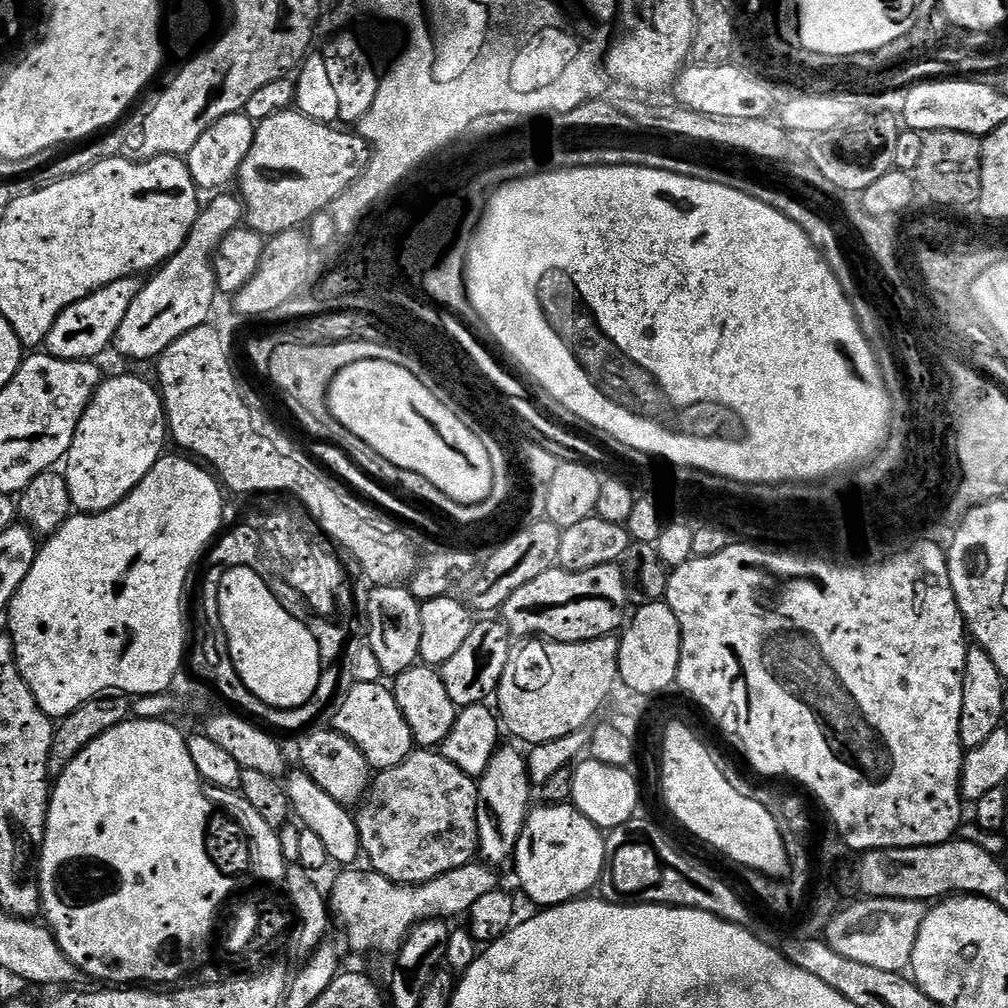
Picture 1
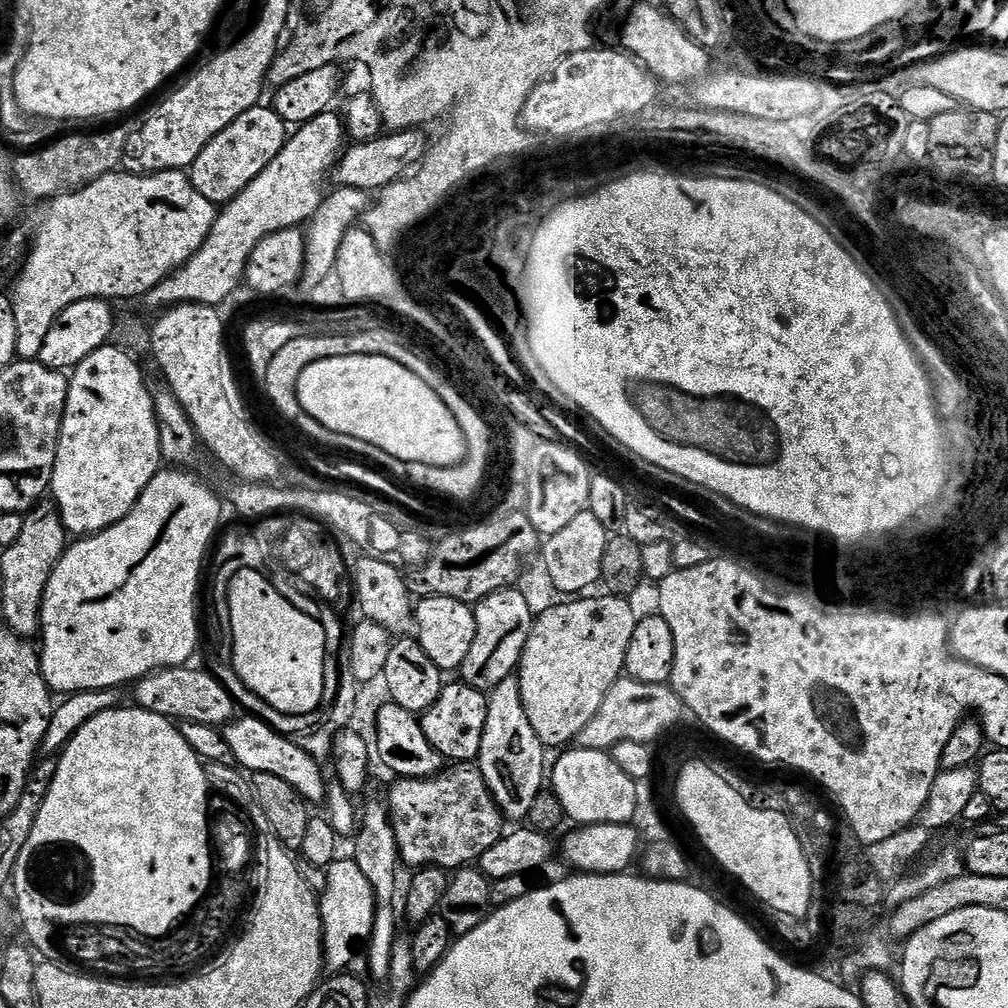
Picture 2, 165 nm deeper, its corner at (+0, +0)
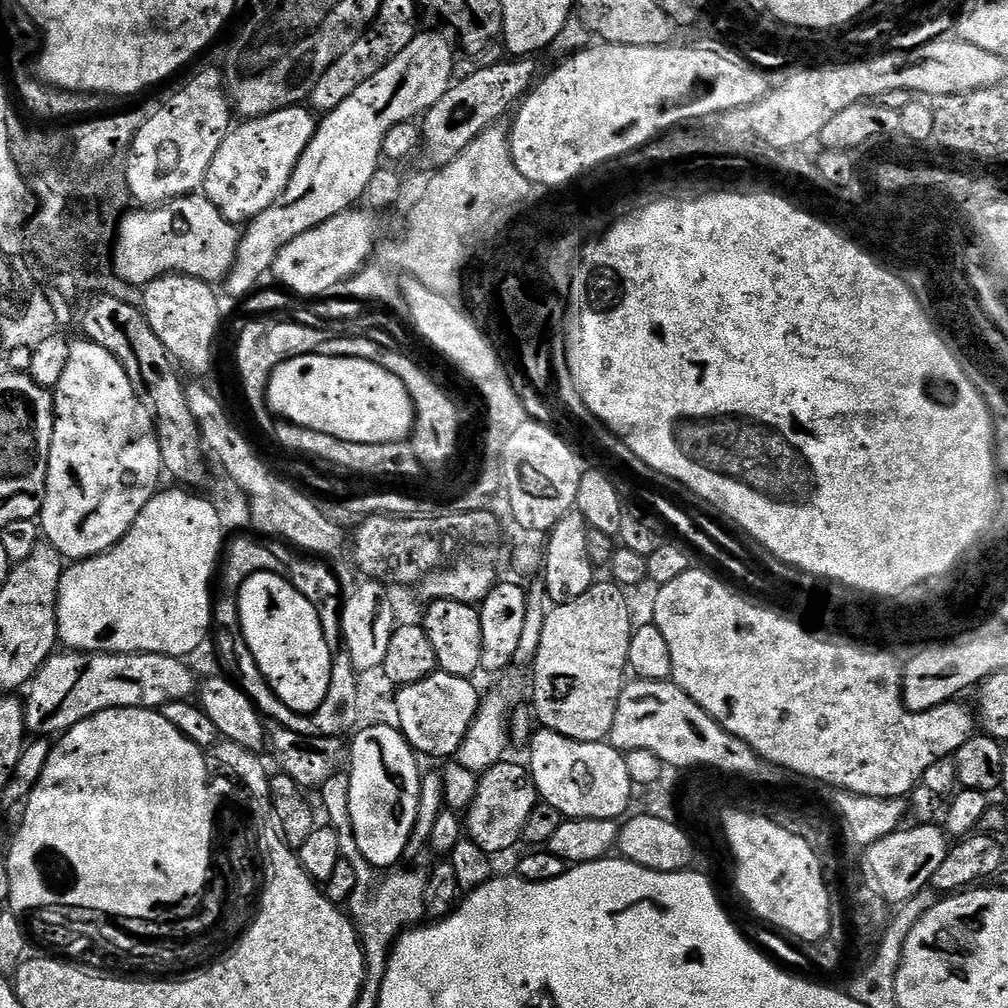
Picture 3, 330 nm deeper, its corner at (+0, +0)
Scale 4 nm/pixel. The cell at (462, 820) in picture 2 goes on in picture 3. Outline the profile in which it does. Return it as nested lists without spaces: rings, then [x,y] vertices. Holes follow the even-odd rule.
[[[501,762],[482,773],[474,802],[466,810],[467,838],[489,854],[508,852],[516,843],[521,843],[526,818],[530,818],[530,810],[538,803],[531,771],[525,765],[523,768],[520,764],[508,763]]]

